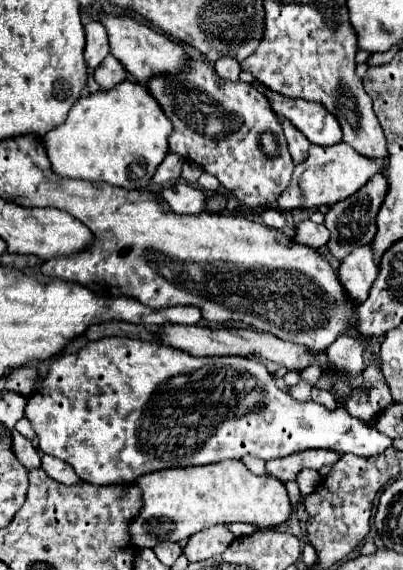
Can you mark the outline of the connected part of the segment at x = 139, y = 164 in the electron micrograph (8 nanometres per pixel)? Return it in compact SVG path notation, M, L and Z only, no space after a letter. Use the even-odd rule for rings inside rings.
M123 81L115 91L97 91L89 97L81 97L69 111L63 125L55 127L43 137L43 145L47 149L47 157L51 161L51 171L55 175L67 177L67 179L87 179L87 181L105 181L123 189L145 189L163 161L163 157L169 151L167 137L171 135L171 121L159 111L159 105L147 91L143 91L143 85L135 81Z

